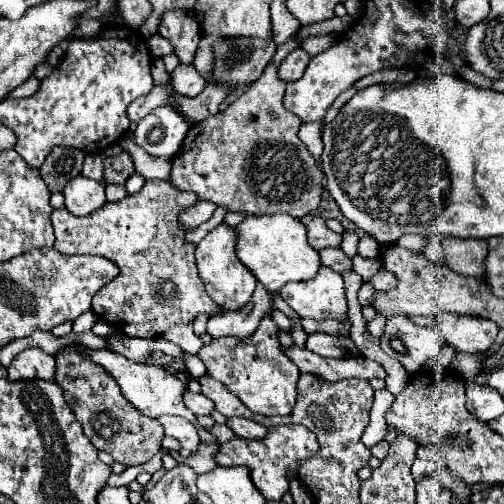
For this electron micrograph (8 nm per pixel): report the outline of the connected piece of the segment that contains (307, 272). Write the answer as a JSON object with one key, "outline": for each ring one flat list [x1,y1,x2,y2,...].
{"outline":[[267,215,267,217,245,217,243,223,237,225,239,245,237,255,241,263,265,285,269,293,279,293,285,283,291,281,309,281,321,269,319,251,315,251,307,243,307,227,301,219,291,215]]}

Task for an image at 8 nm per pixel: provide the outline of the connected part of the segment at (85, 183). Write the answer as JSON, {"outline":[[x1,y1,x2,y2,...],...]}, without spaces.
{"outline":[[83,175,71,179,61,193,65,197,65,207,79,217,89,215,105,203,105,185]]}

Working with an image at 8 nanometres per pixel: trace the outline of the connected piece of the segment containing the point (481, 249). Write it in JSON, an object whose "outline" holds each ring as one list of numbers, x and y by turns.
{"outline":[[443,237,443,251,445,251,445,263,449,269,453,269,459,275,467,277,479,277,485,275,485,259,487,259,487,241,483,239,455,239,455,237]]}

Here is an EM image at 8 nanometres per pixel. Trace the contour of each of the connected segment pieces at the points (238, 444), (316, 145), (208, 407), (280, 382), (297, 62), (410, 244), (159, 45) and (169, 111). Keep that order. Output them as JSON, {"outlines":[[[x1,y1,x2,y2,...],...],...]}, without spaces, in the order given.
{"outlines":[[[273,425,265,439,243,439,235,437,227,443,221,443,219,453,215,457,217,465,247,465,251,469,251,479,255,487,263,493,267,501,279,501,287,491,291,477,297,475,301,463,311,459,319,451,319,443,315,433,311,433,303,425]],[[305,123,305,125,299,129,299,139,307,145,309,153,315,155,315,159,321,159,321,153,323,153,321,123]],[[187,391,185,403,187,403,187,407,189,407,195,415,211,415,211,413,215,411,215,403,213,403,209,397,201,395,201,393,191,393,191,391]],[[265,313,261,325,257,327,251,339,224,337,213,339,209,345,203,345,199,359,205,363,207,373,221,381,231,393,235,393,253,413,259,415,289,415,297,399,297,379,299,369,295,363,281,351,279,345,279,327,273,321,271,313]],[[297,47,295,51,291,51,291,53,283,59,283,63,281,63,281,67,279,67,281,79,283,79,285,83,289,83,289,81,293,81,293,79,299,79,299,77,303,75,305,67,309,65,309,59,311,59,311,55,309,55,307,51,303,51,301,47]],[[403,235,403,239,397,241,401,247,409,249,409,251,415,251,415,253,423,253,425,245,427,245,427,239,425,237,419,237,419,235]],[[157,33,147,39,147,45,149,45,149,49,151,49,151,53,153,53,155,57,165,57,165,55,173,53,171,41,165,39,163,35,157,35]],[[161,105,139,121,133,135,137,145,141,145,151,155,173,157,179,151,189,129,191,123,187,123,173,107]]]}

